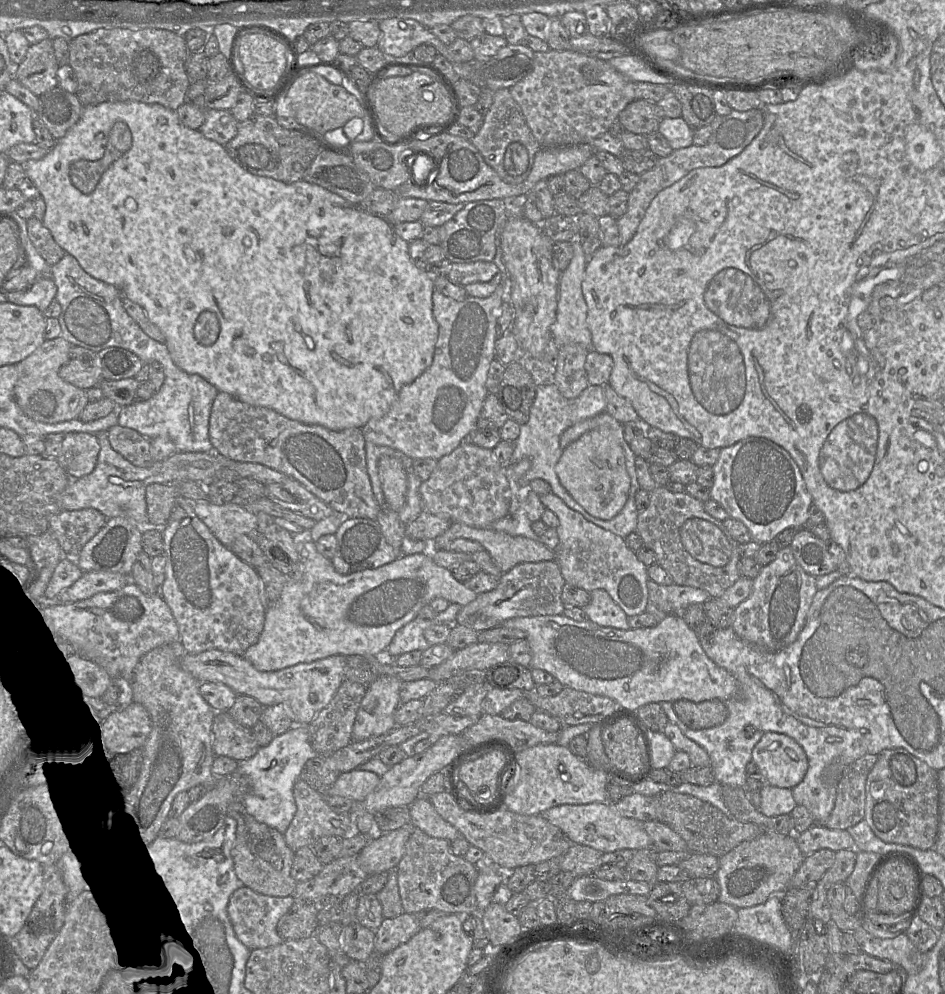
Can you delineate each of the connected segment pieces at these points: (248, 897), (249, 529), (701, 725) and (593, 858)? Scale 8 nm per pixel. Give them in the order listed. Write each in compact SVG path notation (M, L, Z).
M247 886L235 890L228 902L227 912L237 939L249 950L281 943L277 923L294 902L293 895L276 897L262 894Z
M208 498L194 503L194 511L214 536L230 548L242 534L255 535L258 517L237 500L224 505L211 503Z
M719 699L695 703L689 700L678 700L673 703L678 718L690 729L700 730L718 726L728 717L724 701Z
M571 844L561 857L561 870L572 872L577 876L592 874L602 866L603 853L592 847Z

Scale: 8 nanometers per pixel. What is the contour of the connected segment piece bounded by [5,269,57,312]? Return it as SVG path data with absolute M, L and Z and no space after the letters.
M50 269L49 274L44 274L39 276L30 286L26 287L25 289L19 290L19 291L12 291L5 293L7 301L11 302L16 305L30 305L37 307L41 312L45 311L47 307L51 304L51 302L55 299L57 293L57 287L55 285L54 280L50 276Z

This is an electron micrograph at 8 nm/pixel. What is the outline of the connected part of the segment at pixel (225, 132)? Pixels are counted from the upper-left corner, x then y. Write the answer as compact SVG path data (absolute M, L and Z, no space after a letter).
M206 110L205 122L199 131L209 140L225 146L238 129L238 121L229 110Z

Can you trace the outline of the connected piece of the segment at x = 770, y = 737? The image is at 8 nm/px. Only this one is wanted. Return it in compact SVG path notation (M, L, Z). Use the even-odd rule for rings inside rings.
M764 732L752 750L766 784L793 788L806 775L808 758L802 746L792 737L779 732Z

